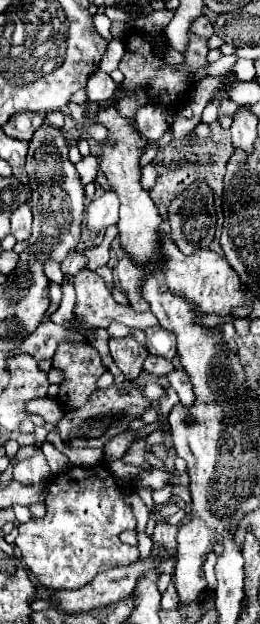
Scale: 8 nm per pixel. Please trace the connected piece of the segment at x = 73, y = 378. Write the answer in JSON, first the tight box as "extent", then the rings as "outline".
{"extent":[52,339,106,409],"outline":[[[62,339],[52,357],[52,367],[64,373],[64,381],[58,385],[58,399],[64,407],[78,409],[96,391],[98,377],[106,371],[98,351],[92,343],[74,343]]]}

